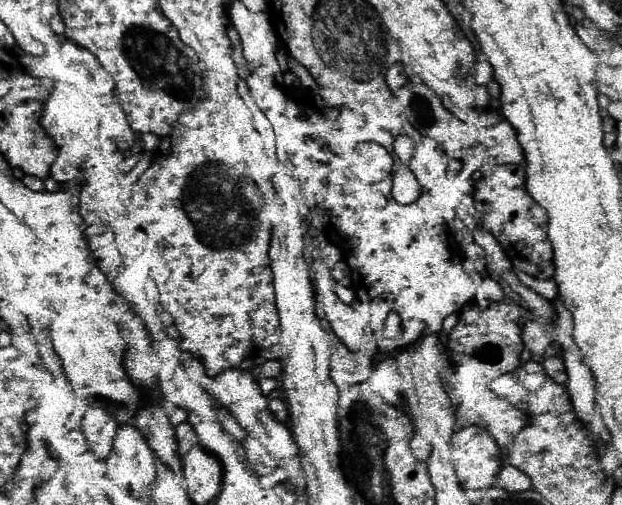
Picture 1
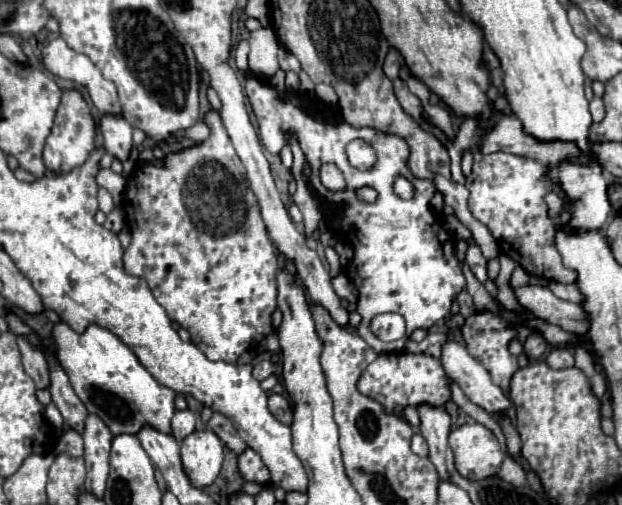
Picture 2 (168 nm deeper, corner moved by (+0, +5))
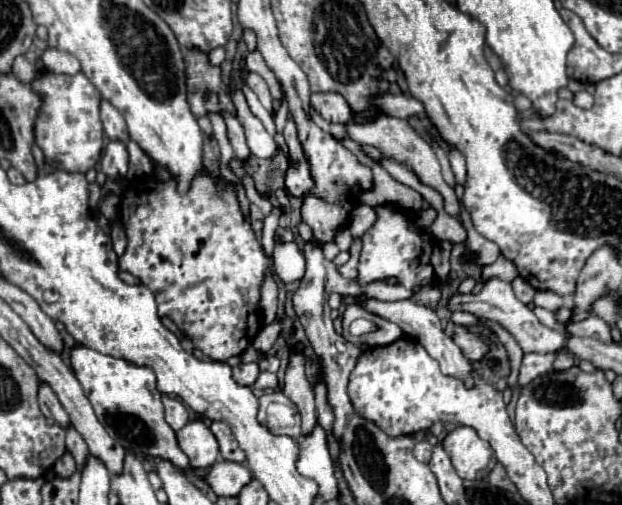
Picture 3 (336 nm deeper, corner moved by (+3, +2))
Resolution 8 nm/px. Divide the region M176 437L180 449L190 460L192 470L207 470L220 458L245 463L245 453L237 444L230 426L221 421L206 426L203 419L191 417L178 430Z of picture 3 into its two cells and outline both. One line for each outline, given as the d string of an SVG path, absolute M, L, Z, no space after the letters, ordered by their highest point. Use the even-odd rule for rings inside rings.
M191 417L187 424L176 433L180 449L188 456L191 469L209 469L220 459L219 444L209 426L203 419Z
M213 421L209 427L218 441L220 458L245 463L245 453L237 444L230 426L221 421Z

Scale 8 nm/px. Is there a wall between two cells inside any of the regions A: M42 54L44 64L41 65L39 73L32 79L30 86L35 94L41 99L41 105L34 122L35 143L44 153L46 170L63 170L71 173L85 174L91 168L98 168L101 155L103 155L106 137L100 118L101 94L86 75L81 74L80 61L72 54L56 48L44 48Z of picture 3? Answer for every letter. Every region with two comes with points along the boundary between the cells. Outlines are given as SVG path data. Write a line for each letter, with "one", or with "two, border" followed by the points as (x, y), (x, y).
A: two, border (41, 68), (56, 73), (80, 73)

